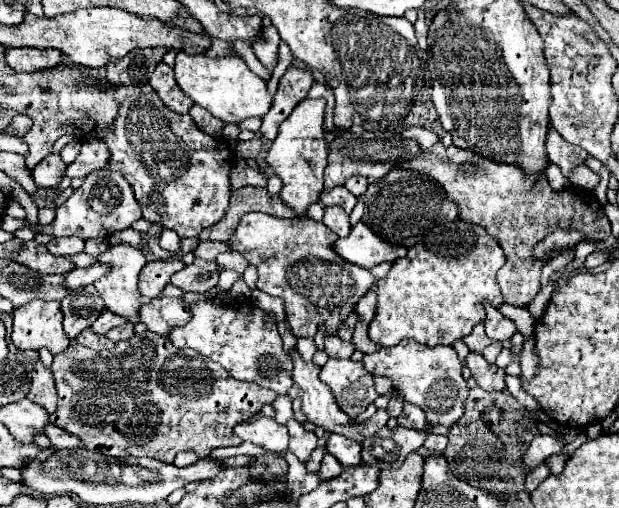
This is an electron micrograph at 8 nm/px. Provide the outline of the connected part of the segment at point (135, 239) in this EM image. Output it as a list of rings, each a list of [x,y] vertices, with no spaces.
[[[132,228],[124,229],[122,231],[118,231],[108,237],[110,245],[116,245],[116,243],[128,243],[133,247],[136,247],[142,250],[141,246],[141,234],[135,231]]]

